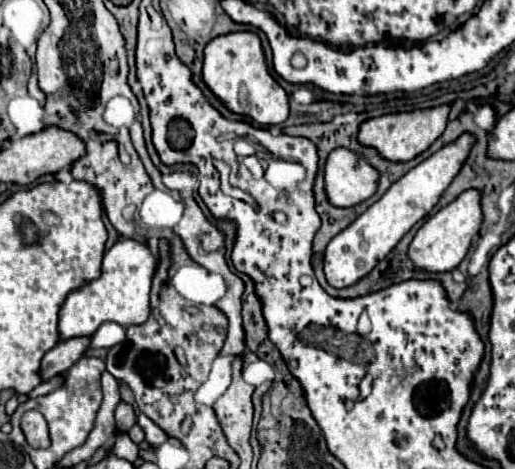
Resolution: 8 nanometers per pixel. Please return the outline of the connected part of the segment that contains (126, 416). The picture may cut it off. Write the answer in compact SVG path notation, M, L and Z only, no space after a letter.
M119 401L115 407L115 423L117 423L117 431L127 433L135 423L137 423L137 415L133 411L133 407L125 401Z

